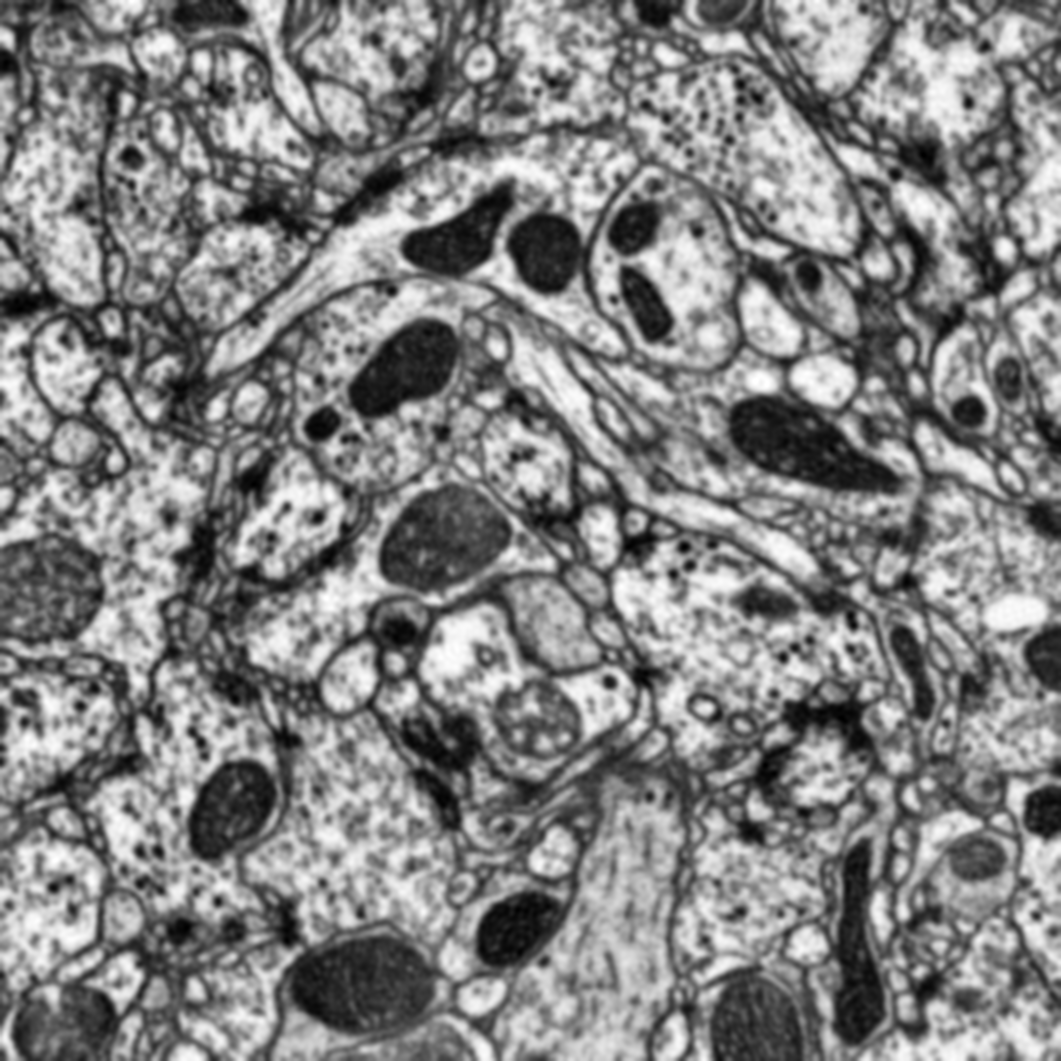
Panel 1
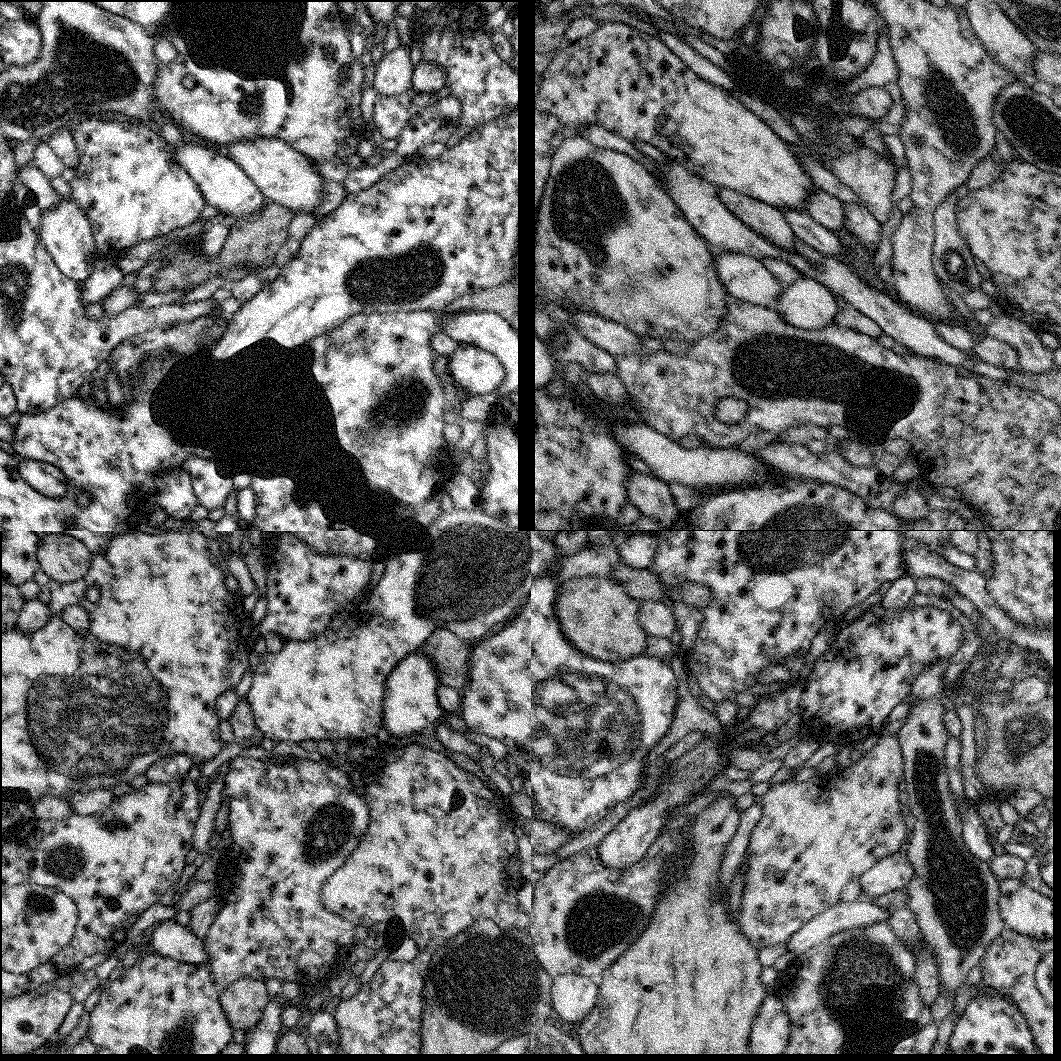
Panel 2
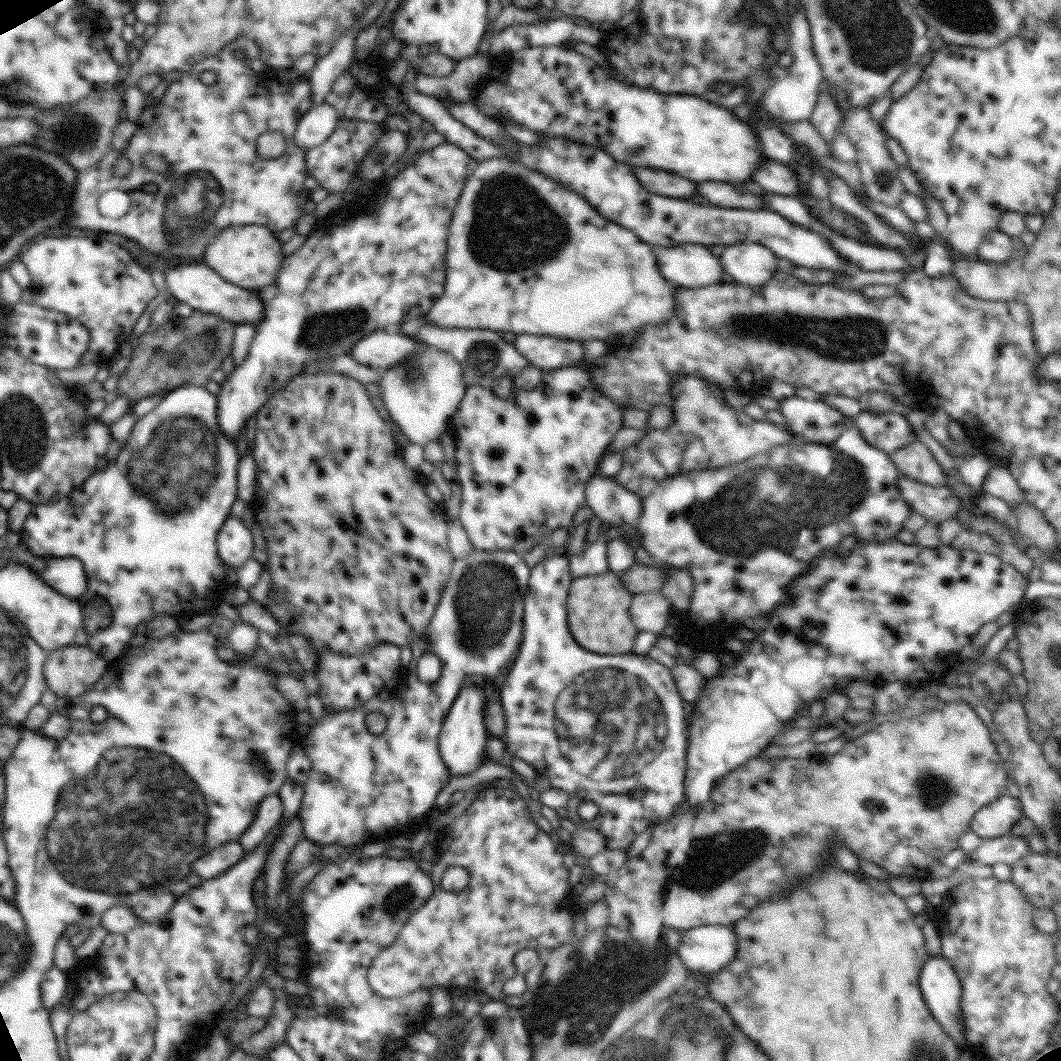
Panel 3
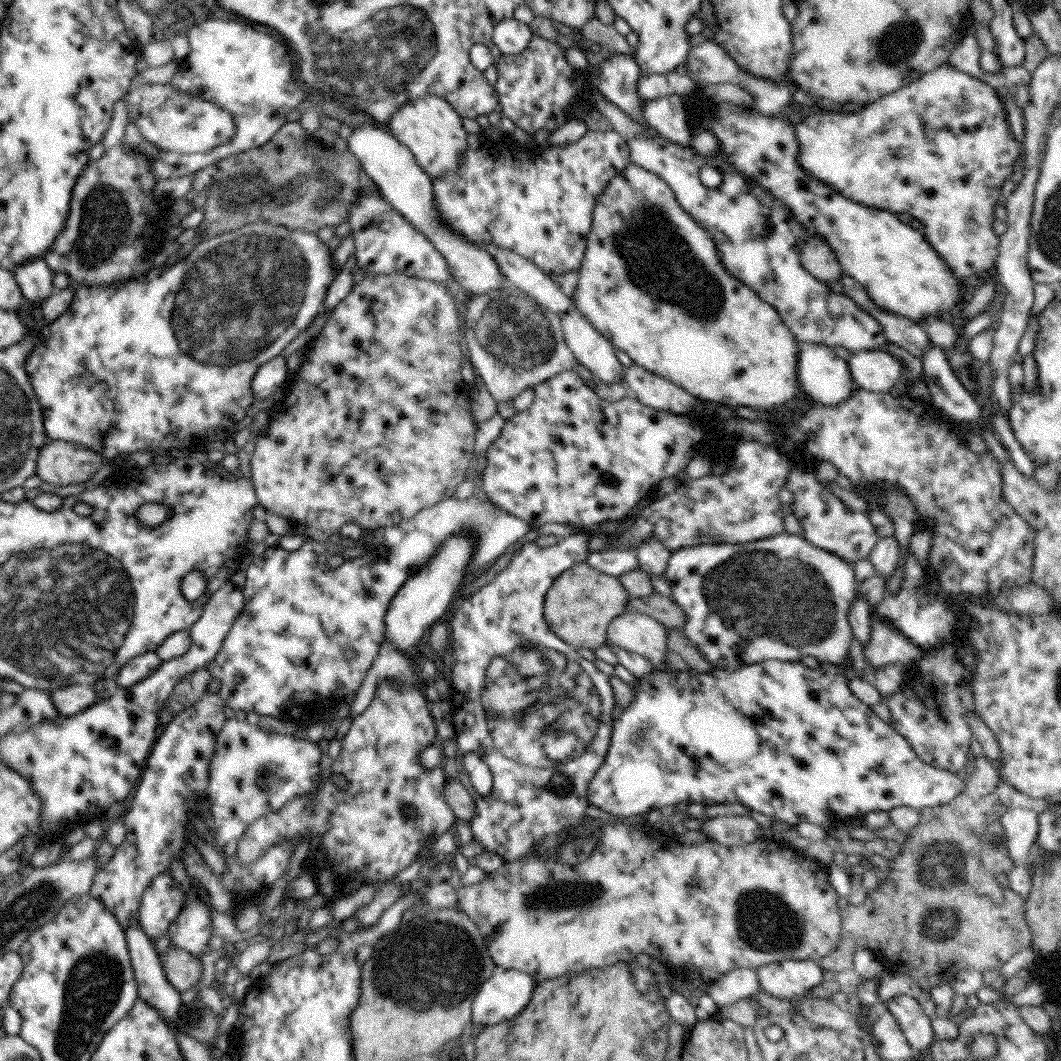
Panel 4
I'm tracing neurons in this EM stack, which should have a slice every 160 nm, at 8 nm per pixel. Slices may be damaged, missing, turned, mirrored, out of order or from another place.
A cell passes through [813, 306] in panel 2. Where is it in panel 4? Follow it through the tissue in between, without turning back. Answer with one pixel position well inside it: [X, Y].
[875, 370]

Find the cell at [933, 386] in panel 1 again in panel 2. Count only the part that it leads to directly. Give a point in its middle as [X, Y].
[948, 81]

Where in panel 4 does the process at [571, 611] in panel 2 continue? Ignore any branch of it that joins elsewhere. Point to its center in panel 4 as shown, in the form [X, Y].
[578, 610]

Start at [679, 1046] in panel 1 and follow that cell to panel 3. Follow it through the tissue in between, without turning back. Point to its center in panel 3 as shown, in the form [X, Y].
[942, 987]

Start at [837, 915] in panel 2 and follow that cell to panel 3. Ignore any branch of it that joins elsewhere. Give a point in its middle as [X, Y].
[1007, 850]

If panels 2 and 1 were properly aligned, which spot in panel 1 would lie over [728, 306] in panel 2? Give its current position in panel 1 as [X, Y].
[754, 364]

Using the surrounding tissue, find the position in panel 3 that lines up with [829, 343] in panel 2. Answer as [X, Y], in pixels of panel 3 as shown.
[763, 304]

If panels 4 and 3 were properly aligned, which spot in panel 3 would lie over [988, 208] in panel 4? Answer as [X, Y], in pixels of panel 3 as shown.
[784, 52]

